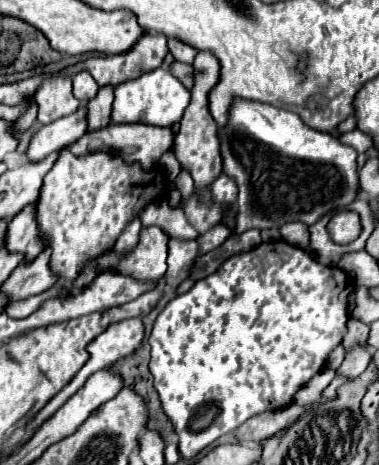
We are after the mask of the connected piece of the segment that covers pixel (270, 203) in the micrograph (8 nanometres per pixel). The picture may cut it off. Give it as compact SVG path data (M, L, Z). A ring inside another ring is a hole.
M235 97L229 107L229 119L225 127L217 131L223 157L223 173L231 177L239 187L237 199L237 227L235 233L247 229L273 229L289 221L303 221L313 225L319 217L331 211L345 209L357 193L357 151L343 145L331 133L317 131L305 125L295 113L273 107L269 103Z

